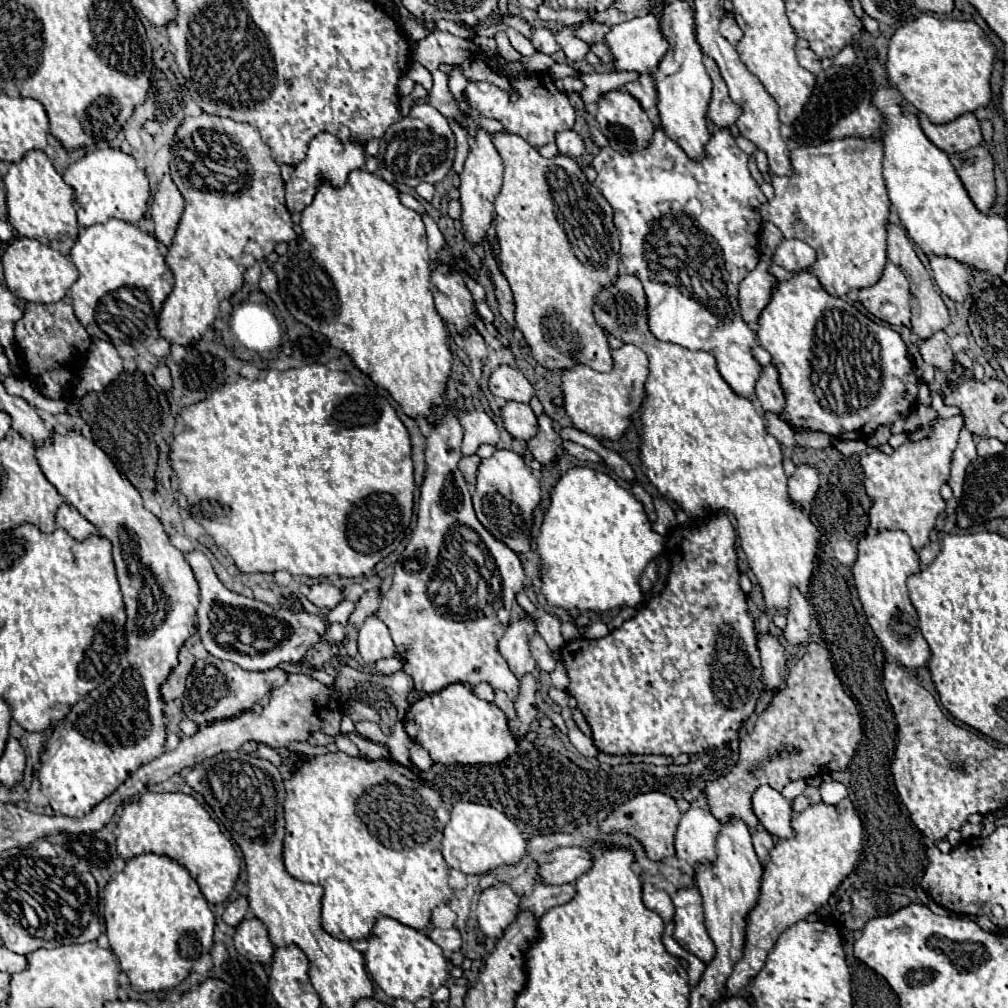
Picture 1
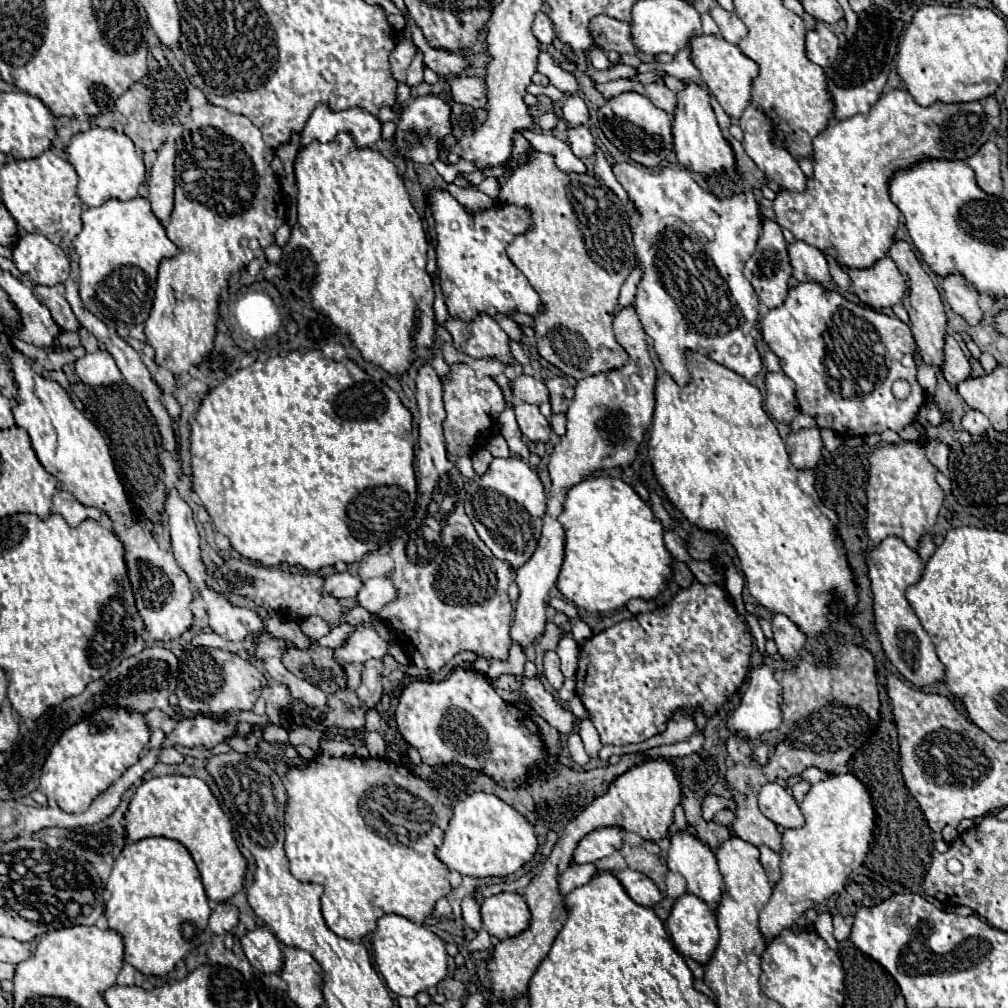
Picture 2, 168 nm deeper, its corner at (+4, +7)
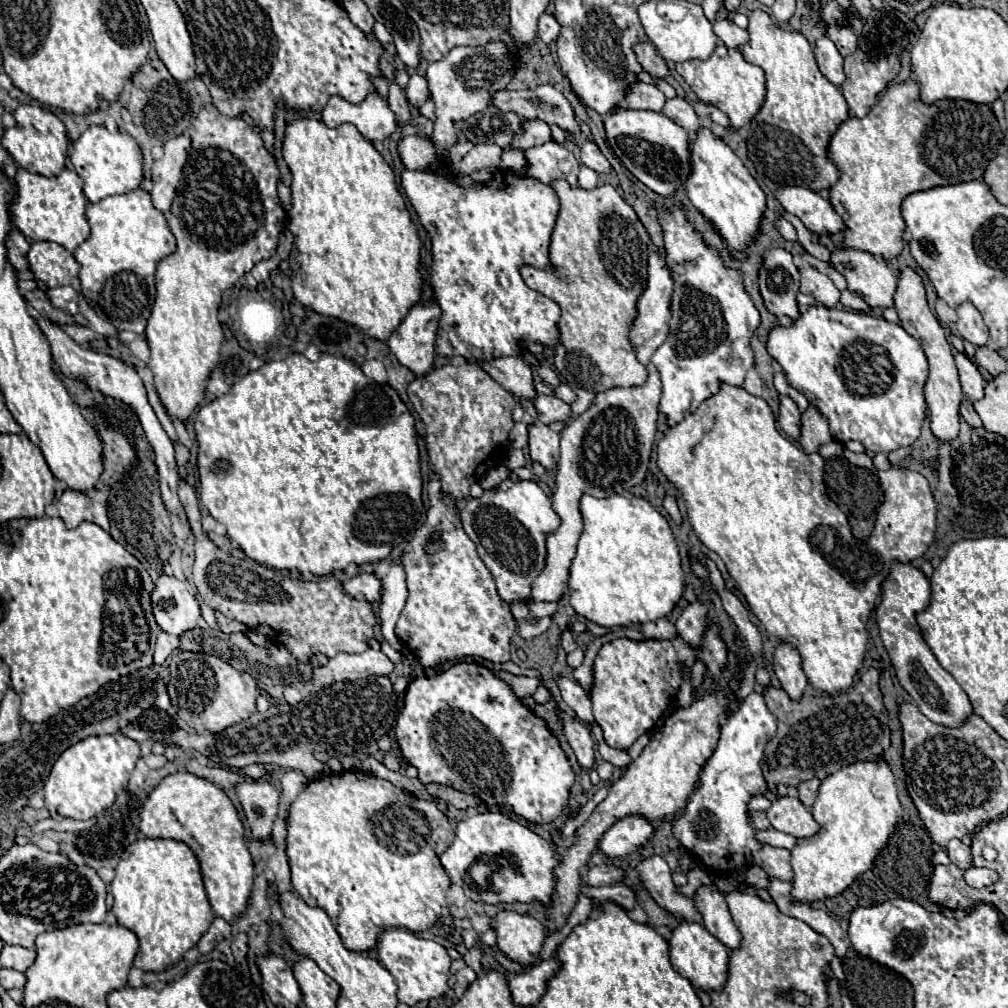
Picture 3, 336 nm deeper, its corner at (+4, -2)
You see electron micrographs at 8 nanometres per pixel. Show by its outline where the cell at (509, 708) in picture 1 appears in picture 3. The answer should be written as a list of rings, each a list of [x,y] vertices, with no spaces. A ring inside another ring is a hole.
[[[499,672],[497,676],[501,680],[505,680],[519,698],[533,696],[537,686],[539,686],[539,680],[537,678],[529,678],[529,676],[515,676],[515,674],[509,674],[509,672]]]

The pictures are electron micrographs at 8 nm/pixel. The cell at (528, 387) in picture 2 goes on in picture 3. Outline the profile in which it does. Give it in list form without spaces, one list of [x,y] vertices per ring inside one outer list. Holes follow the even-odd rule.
[[[539,394],[533,402],[535,402],[535,408],[539,412],[539,420],[543,424],[569,422],[569,418],[571,418],[571,406],[567,402],[563,402],[563,400],[559,400],[557,396]]]

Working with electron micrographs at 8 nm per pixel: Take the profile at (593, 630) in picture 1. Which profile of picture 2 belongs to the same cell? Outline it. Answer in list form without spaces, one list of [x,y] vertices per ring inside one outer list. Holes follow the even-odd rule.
[[[577,619],[577,621],[573,621],[571,635],[573,635],[573,639],[575,639],[577,643],[583,643],[583,641],[587,641],[587,639],[593,635],[593,631],[591,631],[591,627],[589,627],[585,621]]]

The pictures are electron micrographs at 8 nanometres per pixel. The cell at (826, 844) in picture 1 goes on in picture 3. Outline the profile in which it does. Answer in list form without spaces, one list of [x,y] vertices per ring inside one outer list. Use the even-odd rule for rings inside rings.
[[[885,758],[855,762],[837,770],[835,774],[829,774],[819,786],[819,794],[811,814],[819,822],[821,830],[811,838],[801,838],[797,846],[791,850],[791,866],[795,872],[791,894],[795,900],[803,900],[803,902],[825,900],[841,894],[859,874],[871,868],[873,858],[887,844],[889,836],[895,832],[895,826],[899,824],[903,810],[897,798],[897,788],[893,782],[893,772],[889,768],[889,762]]]

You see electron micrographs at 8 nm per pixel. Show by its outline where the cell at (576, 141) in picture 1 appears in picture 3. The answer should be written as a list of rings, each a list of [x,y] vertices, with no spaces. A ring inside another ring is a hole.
[[[589,140],[583,142],[583,146],[581,146],[581,162],[583,162],[587,168],[595,170],[595,172],[603,172],[603,174],[611,172],[609,160],[601,154],[601,150],[597,148],[595,142],[589,142]]]

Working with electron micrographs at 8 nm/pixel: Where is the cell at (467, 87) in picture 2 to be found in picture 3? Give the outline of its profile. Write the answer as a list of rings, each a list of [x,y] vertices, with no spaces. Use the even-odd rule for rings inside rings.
[[[549,84],[535,90],[497,92],[497,96],[493,96],[493,104],[501,110],[515,110],[525,120],[543,120],[547,124],[557,124],[569,134],[581,134],[571,104],[559,90]]]

